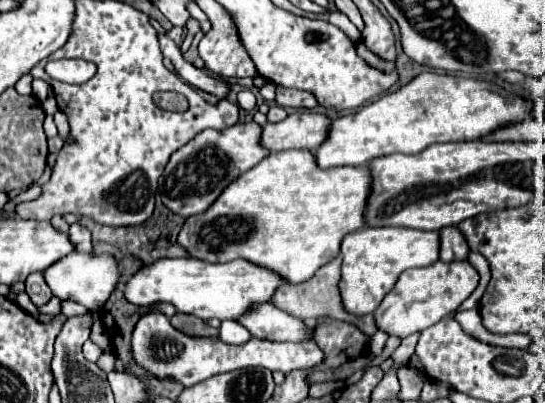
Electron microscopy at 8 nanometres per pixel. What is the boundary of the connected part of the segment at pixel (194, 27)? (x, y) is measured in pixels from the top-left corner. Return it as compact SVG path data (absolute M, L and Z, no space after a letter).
M188 19L188 21L186 21L186 27L188 27L188 33L186 33L186 37L184 37L182 45L180 45L180 51L182 51L182 53L190 47L190 43L192 43L192 39L194 39L194 35L200 31L200 25L198 25L198 21L196 21L196 19Z

